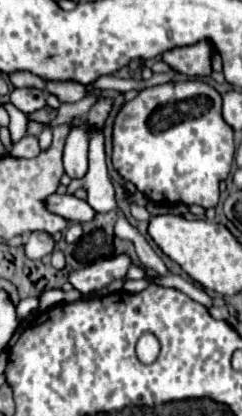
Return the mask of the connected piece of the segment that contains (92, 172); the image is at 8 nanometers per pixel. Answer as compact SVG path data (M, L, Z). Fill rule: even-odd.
M99 127L89 129L89 169L85 177L73 179L69 183L67 193L74 194L79 187L87 191L87 203L97 213L117 211L115 189L107 175L107 165L105 165L105 139Z

